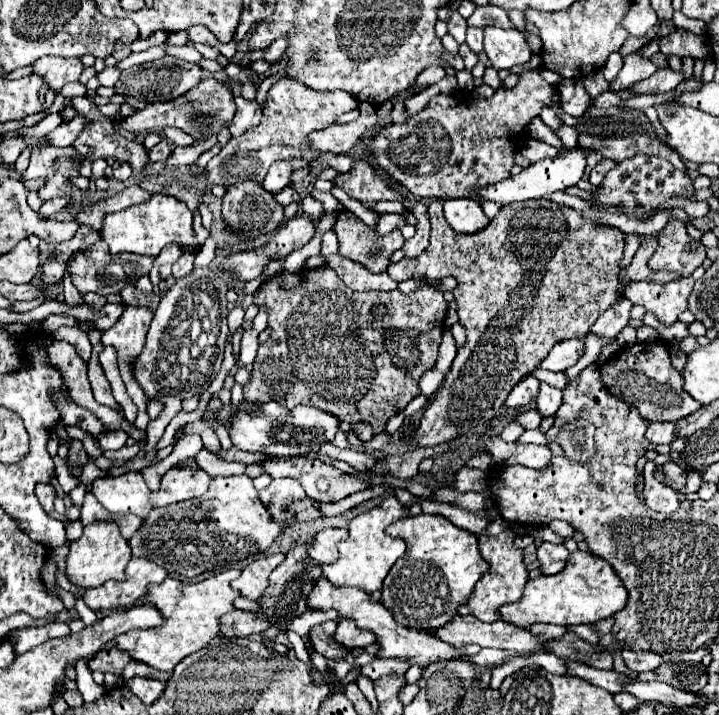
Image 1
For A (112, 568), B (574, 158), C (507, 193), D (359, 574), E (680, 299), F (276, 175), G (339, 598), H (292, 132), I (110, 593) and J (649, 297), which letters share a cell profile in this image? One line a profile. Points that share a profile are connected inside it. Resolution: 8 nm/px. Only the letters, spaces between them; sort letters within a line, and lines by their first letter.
A
B C
D
E J
F
G
H
I

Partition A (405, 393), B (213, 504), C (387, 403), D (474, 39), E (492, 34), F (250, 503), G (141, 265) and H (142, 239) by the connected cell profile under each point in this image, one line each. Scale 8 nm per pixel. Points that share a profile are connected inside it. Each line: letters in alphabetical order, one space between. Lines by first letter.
A C
B F
D
E
G
H

